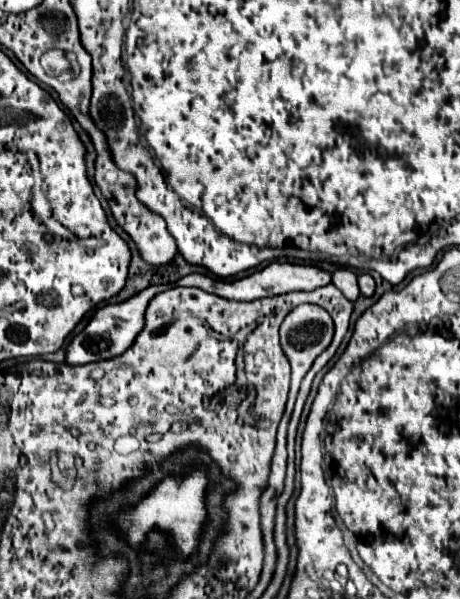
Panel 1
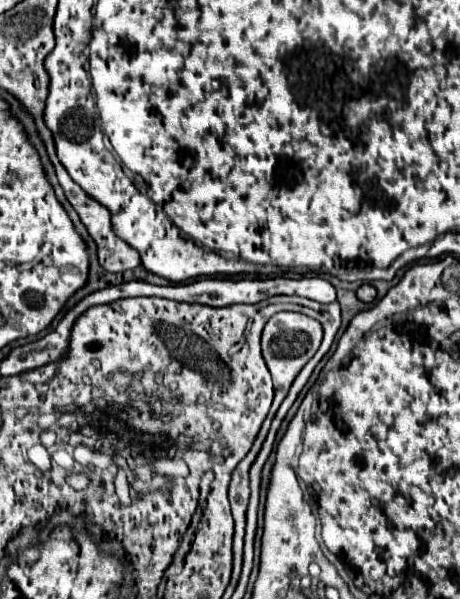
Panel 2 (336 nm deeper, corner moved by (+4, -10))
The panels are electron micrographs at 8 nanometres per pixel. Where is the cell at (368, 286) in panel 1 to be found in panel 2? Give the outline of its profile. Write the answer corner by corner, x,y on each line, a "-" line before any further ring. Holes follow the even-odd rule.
362,284
362,286
356,290
356,298
362,300
362,302
366,302
366,304
370,304
370,302
374,302
374,298
376,298
376,288
370,286
370,284

